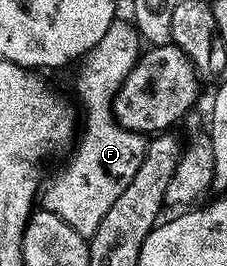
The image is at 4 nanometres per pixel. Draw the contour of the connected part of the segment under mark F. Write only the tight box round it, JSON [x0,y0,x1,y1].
[49,18,147,240]

